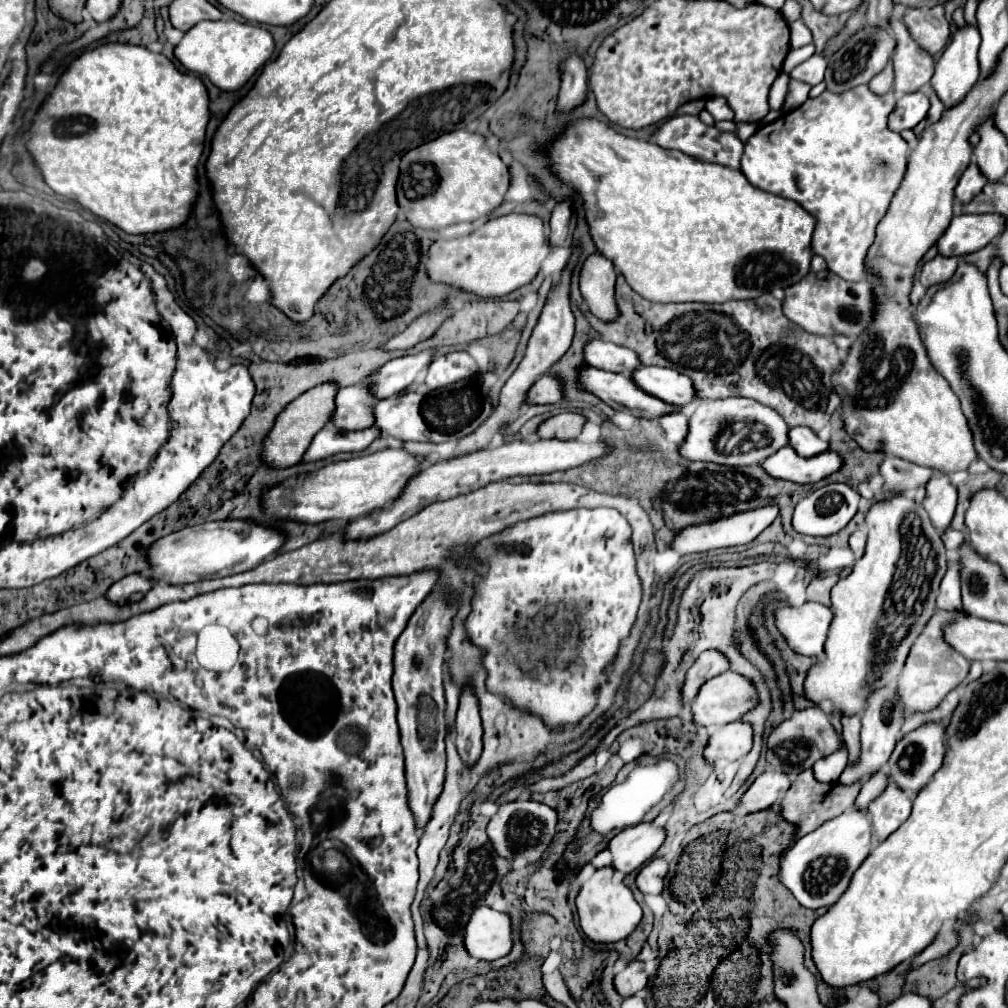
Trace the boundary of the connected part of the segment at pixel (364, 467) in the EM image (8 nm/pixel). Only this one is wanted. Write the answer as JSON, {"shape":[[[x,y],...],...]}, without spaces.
{"shape":[[[387,448],[369,456],[327,464],[311,474],[289,478],[277,484],[277,488],[271,488],[265,494],[263,504],[267,512],[275,514],[277,518],[291,518],[297,522],[319,524],[335,518],[355,520],[393,504],[419,470],[421,462],[415,454],[407,452],[405,448]]]}

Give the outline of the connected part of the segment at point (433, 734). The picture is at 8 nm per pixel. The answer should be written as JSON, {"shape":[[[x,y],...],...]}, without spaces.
{"shape":[[[435,590],[425,598],[425,602],[415,610],[415,614],[409,618],[405,632],[395,644],[395,674],[393,674],[393,692],[397,700],[397,722],[401,730],[401,744],[405,750],[405,776],[407,776],[407,792],[409,792],[409,810],[413,812],[415,824],[419,830],[423,830],[433,814],[433,804],[439,800],[443,792],[445,782],[445,736],[447,736],[447,724],[445,724],[445,694],[443,694],[443,662],[445,662],[445,636],[451,628],[451,618],[455,614],[455,608],[447,604],[441,594]]]}

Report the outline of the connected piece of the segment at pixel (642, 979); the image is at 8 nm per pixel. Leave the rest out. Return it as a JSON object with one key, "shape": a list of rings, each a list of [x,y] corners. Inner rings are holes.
{"shape":[[[633,960],[625,970],[621,970],[615,976],[615,990],[621,998],[629,998],[635,992],[643,990],[647,986],[647,972],[643,968],[643,962]]]}

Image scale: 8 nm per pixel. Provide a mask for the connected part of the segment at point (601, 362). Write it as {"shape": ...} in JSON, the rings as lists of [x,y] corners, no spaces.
{"shape":[[[601,338],[589,340],[583,348],[583,356],[585,356],[585,362],[589,362],[589,366],[593,366],[593,368],[619,372],[619,374],[627,374],[627,376],[633,372],[633,368],[639,366],[637,354],[633,350],[621,348],[613,342],[601,340]]]}

